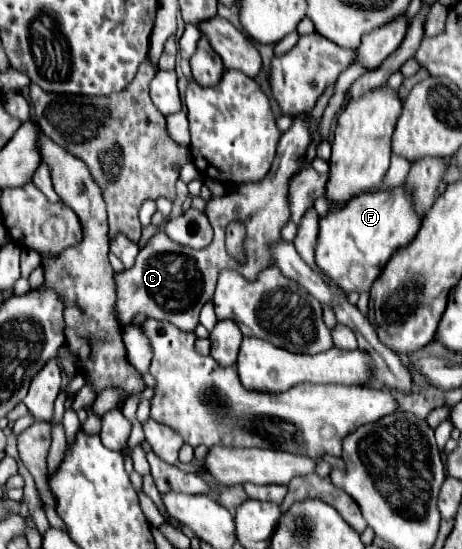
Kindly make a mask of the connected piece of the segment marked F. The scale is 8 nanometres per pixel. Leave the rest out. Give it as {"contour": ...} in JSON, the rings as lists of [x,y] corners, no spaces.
{"contour":[[[404,186],[388,192],[362,194],[352,198],[342,210],[322,216],[318,222],[316,266],[344,292],[368,294],[374,280],[380,276],[392,252],[412,242],[420,228],[420,218],[414,212],[412,196]]]}

